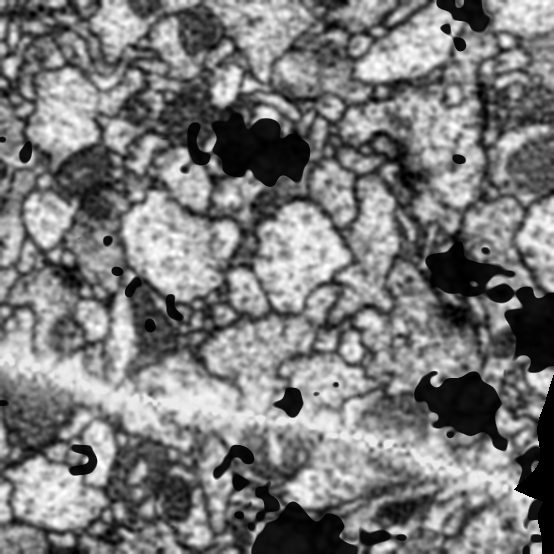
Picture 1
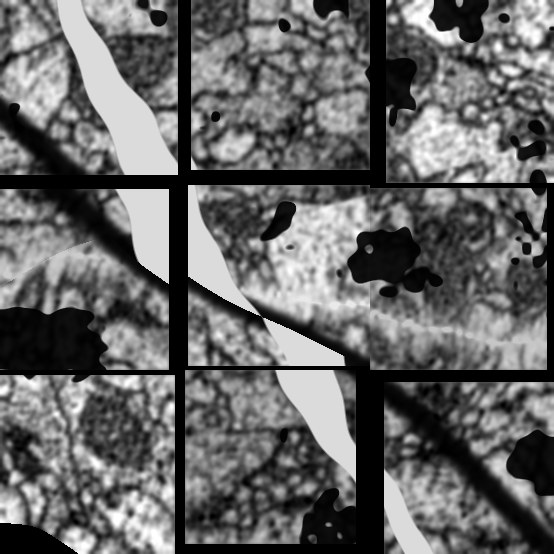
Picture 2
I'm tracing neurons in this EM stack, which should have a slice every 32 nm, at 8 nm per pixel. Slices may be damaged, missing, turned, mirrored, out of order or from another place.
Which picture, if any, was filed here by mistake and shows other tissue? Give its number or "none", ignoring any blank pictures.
none

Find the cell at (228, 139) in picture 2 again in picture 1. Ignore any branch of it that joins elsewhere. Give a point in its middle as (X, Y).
(92, 316)

